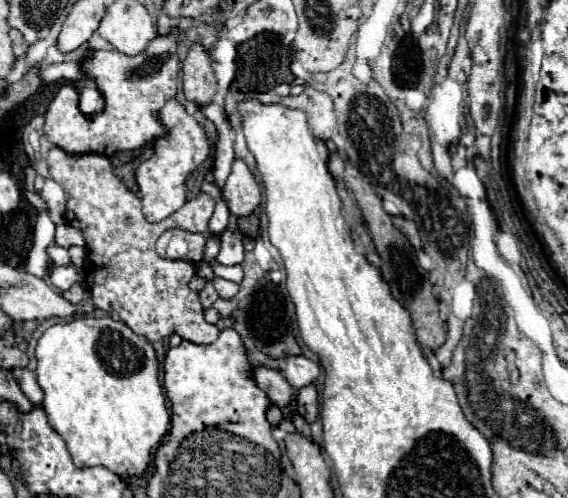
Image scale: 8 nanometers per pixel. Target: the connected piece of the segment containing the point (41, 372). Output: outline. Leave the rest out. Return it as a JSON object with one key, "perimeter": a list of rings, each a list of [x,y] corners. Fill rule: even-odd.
{"perimeter":[[[89,314],[65,324],[49,326],[37,342],[35,358],[35,374],[45,392],[43,408],[51,428],[65,440],[75,466],[107,466],[121,478],[143,476],[151,452],[169,430],[169,412],[159,384],[159,368],[153,346],[143,336],[135,334],[125,322],[113,322],[109,316]]]}

